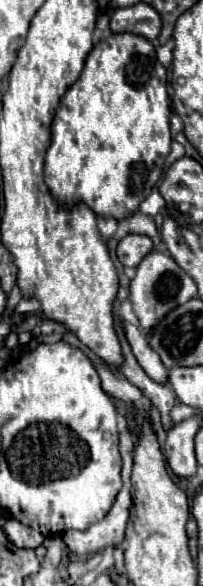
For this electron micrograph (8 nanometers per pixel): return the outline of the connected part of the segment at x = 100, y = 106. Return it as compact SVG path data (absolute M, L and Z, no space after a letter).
M131 32L109 34L89 52L83 72L73 86L61 96L51 122L51 144L45 154L45 182L53 196L67 206L83 200L95 214L121 220L135 212L155 186L169 150L169 94L167 68L157 60L153 44Z

